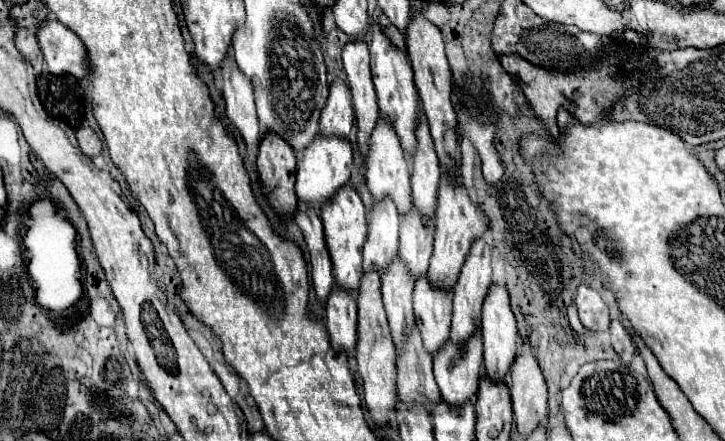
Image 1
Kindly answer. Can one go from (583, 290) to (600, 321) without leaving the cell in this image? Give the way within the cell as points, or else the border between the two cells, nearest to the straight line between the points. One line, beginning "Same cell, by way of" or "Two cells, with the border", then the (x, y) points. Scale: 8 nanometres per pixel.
Same cell, by way of (595, 308)

